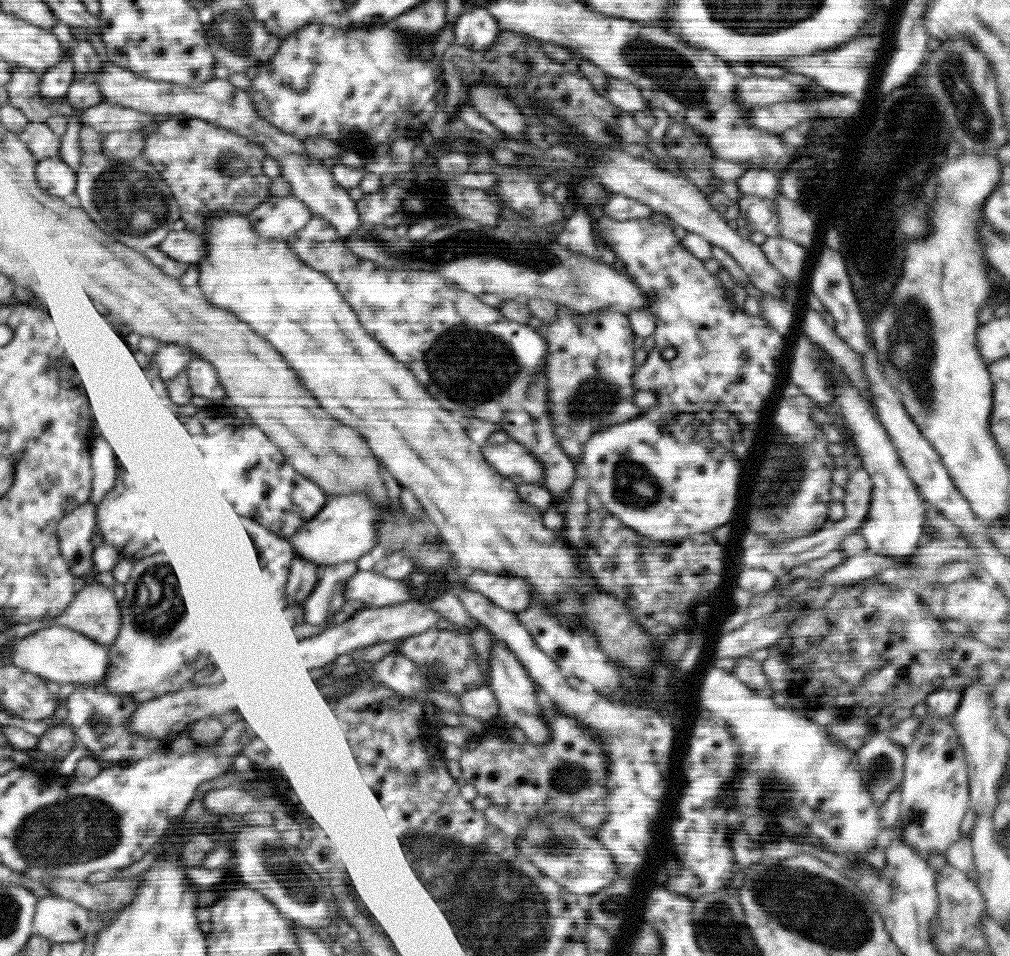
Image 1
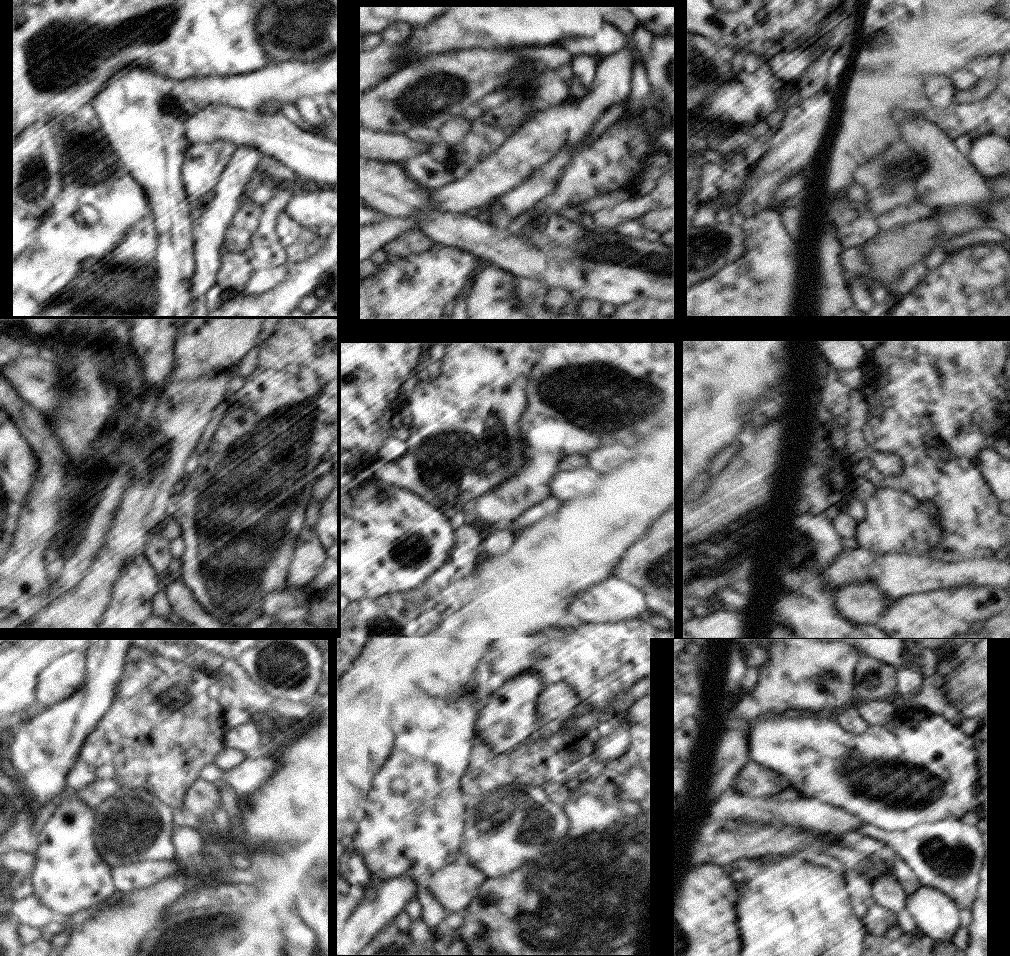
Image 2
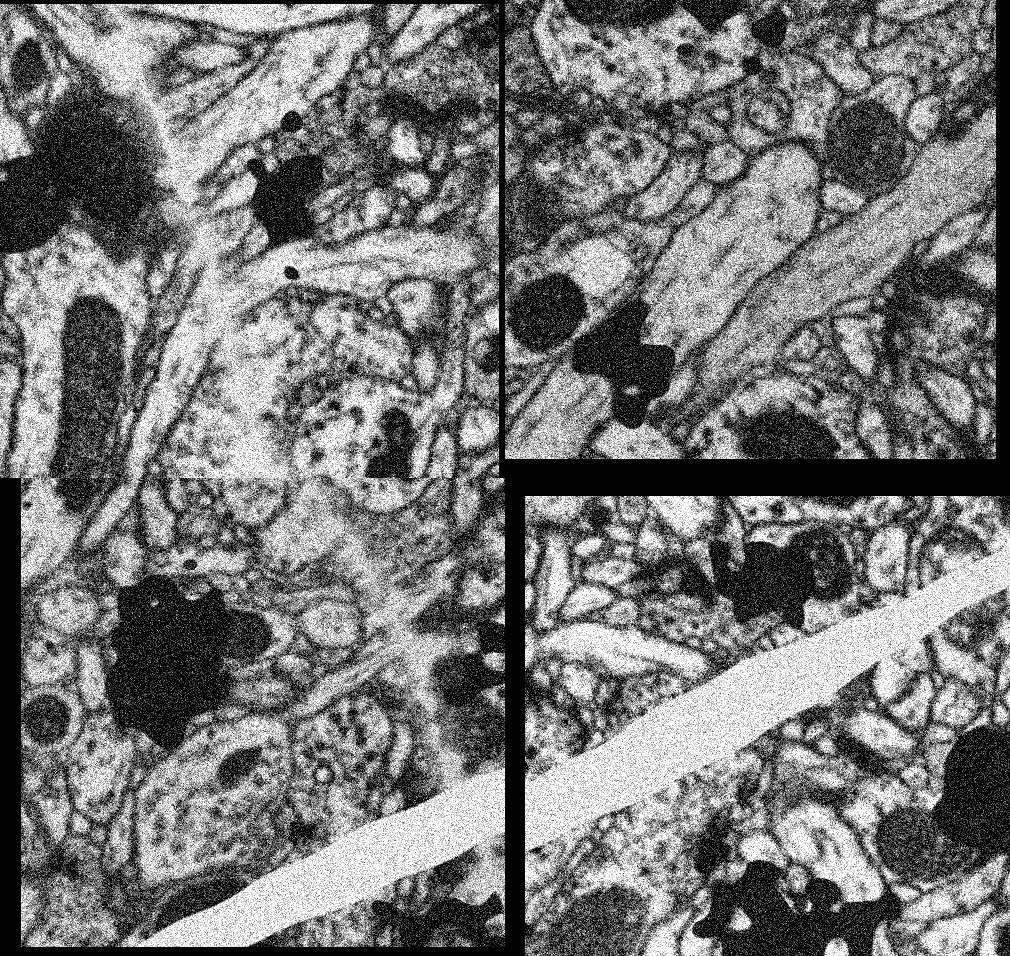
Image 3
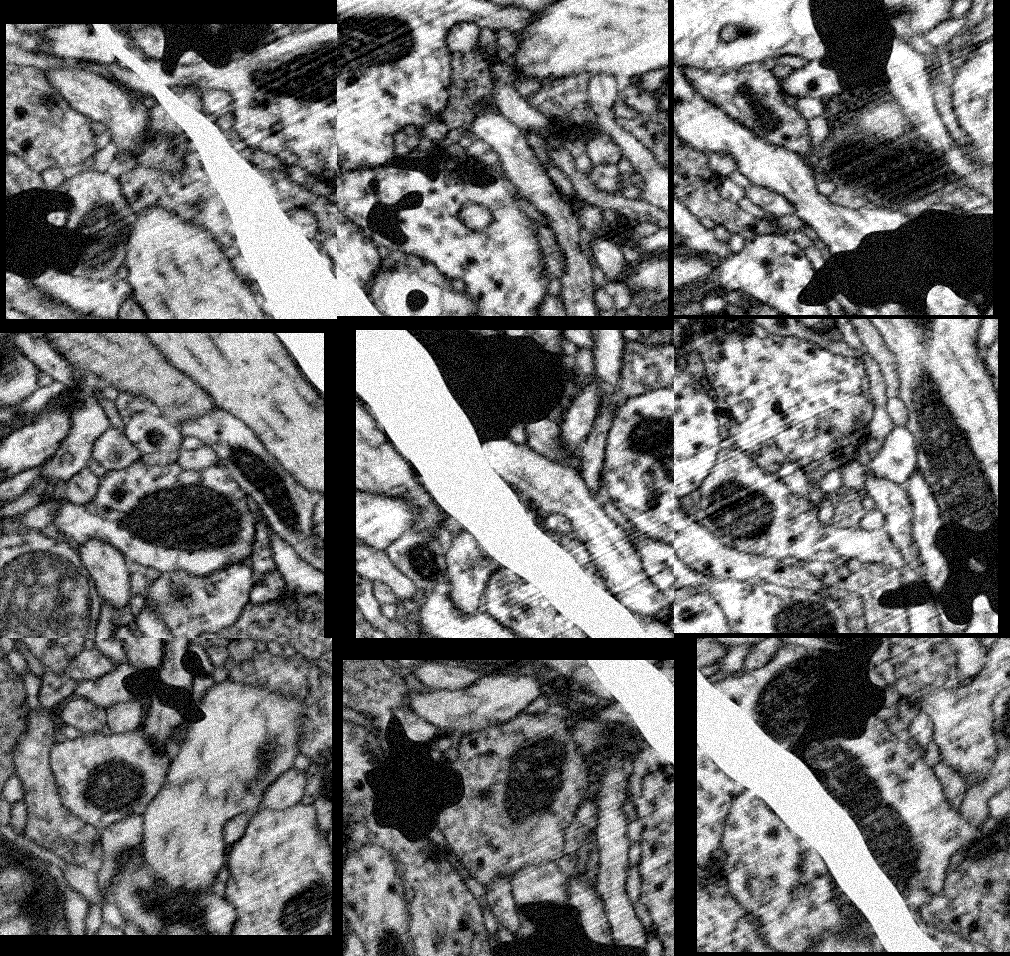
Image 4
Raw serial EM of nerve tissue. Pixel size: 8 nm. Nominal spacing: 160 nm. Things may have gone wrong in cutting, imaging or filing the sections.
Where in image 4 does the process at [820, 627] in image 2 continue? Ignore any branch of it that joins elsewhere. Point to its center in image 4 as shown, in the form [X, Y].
[188, 605]

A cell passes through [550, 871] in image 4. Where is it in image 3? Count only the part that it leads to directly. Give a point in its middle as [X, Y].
[477, 895]

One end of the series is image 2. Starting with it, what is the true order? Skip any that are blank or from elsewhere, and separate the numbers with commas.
2, 1, 3, 4

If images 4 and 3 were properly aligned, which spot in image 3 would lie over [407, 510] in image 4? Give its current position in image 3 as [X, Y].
[564, 421]

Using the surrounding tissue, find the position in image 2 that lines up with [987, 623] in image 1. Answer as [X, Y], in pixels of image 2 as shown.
[40, 686]

